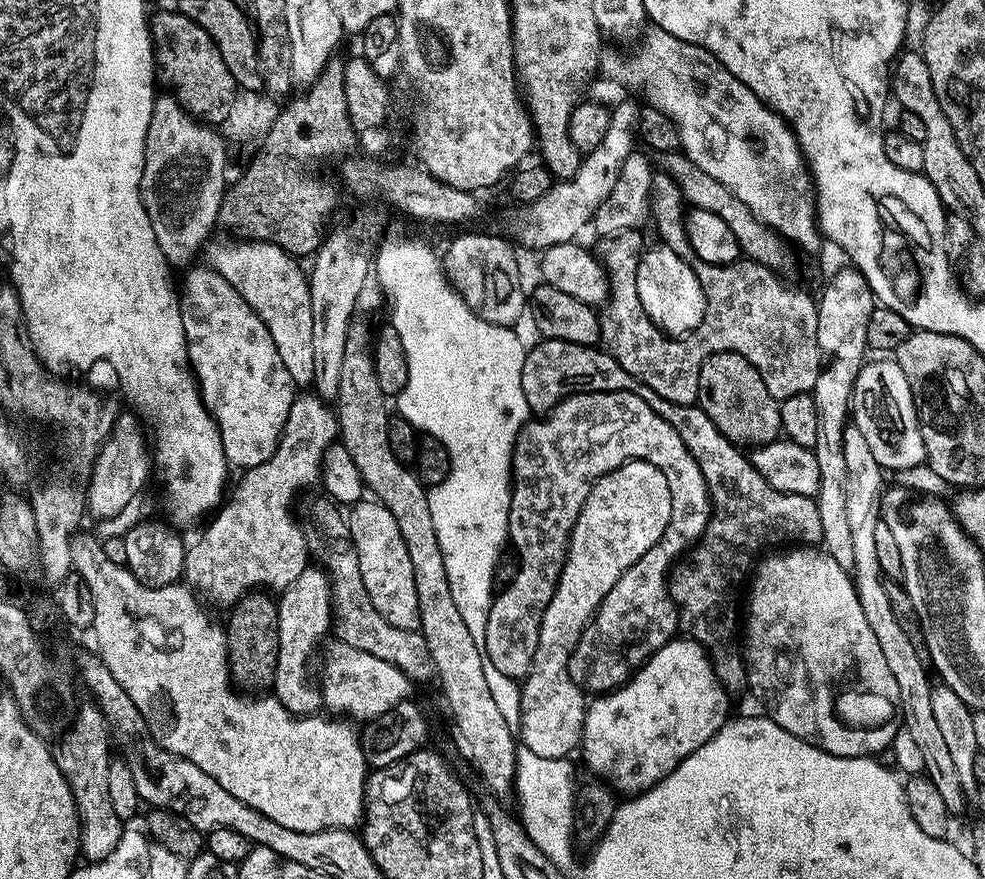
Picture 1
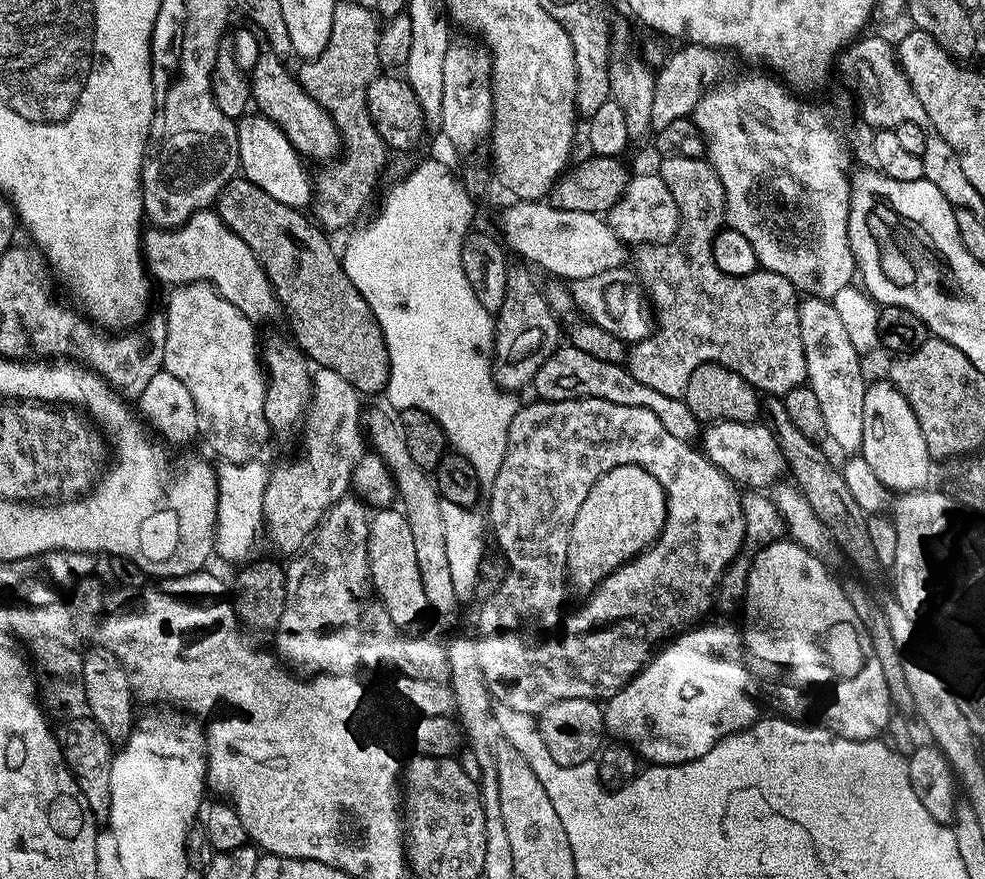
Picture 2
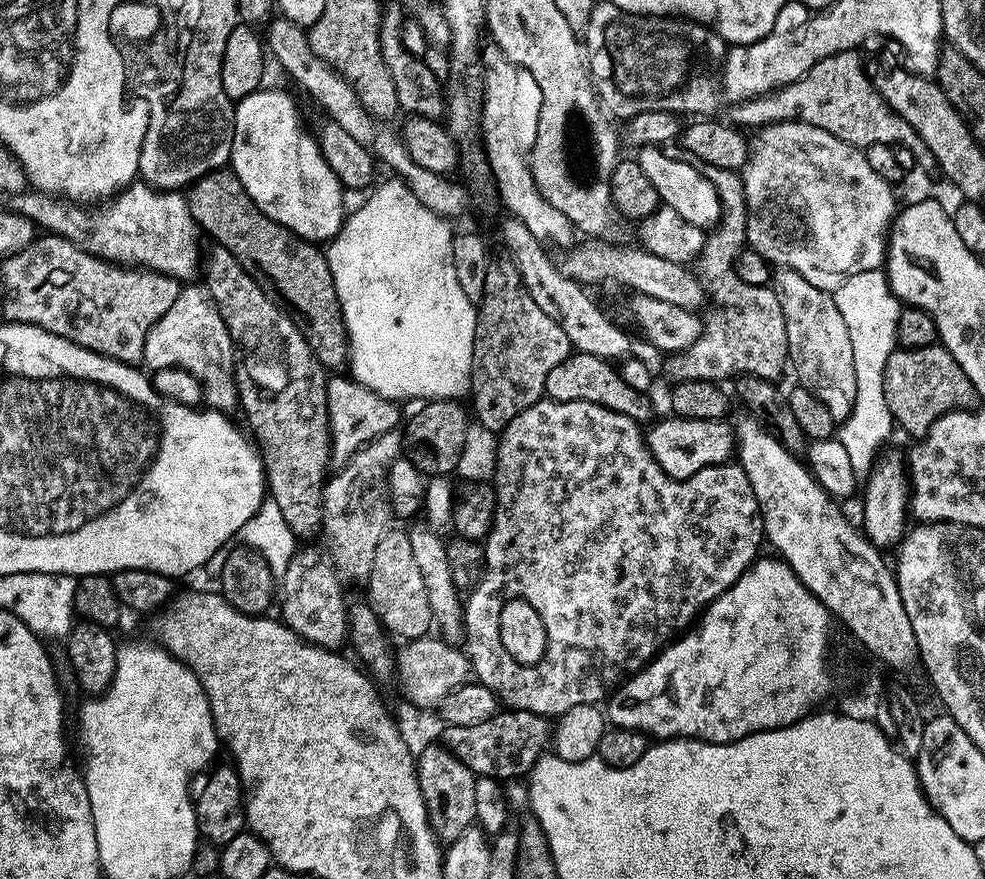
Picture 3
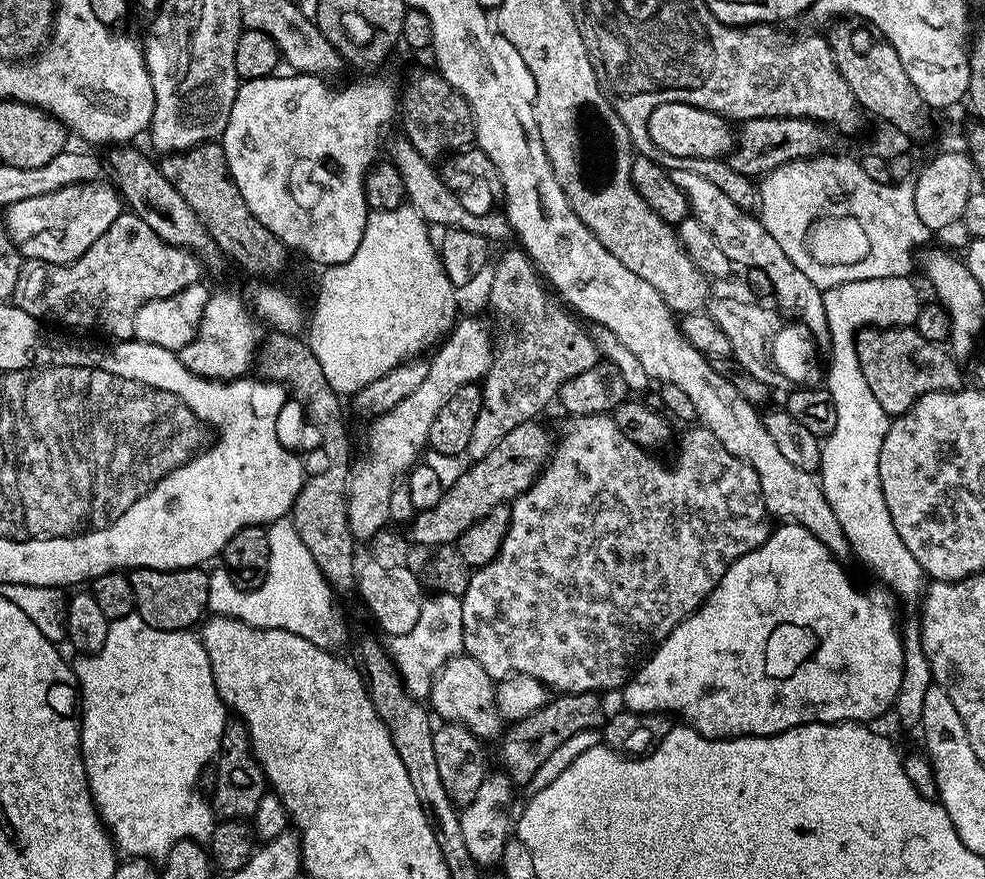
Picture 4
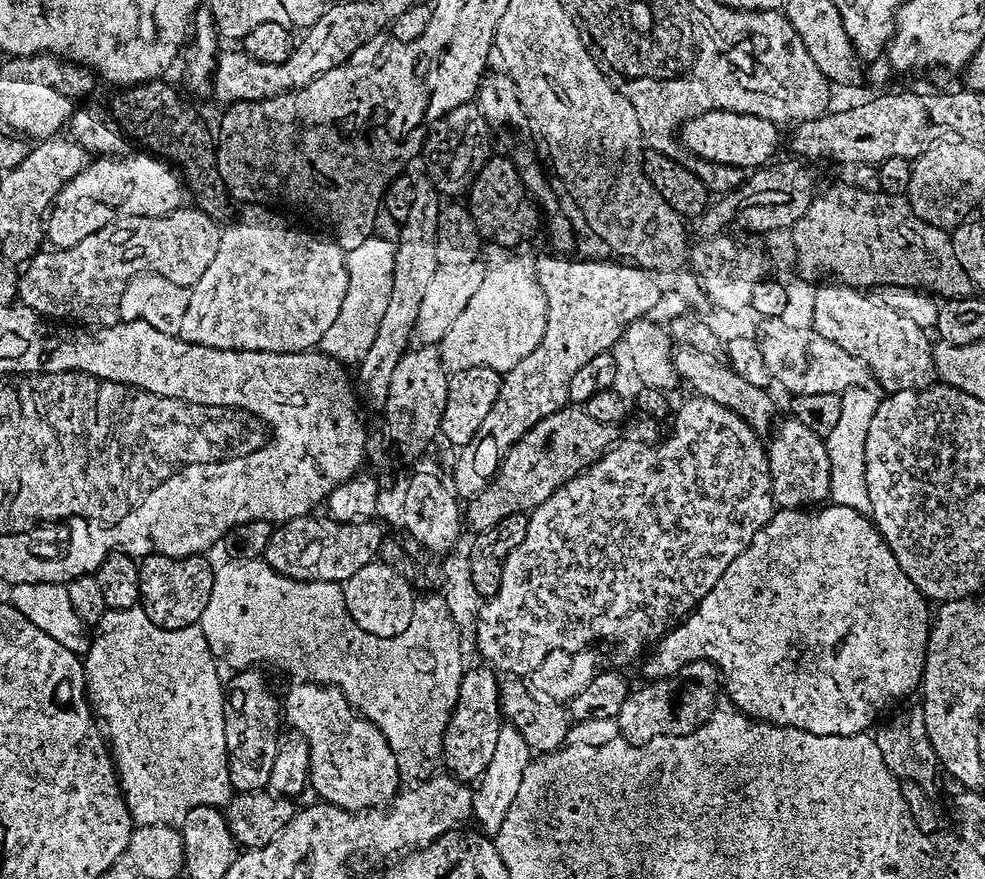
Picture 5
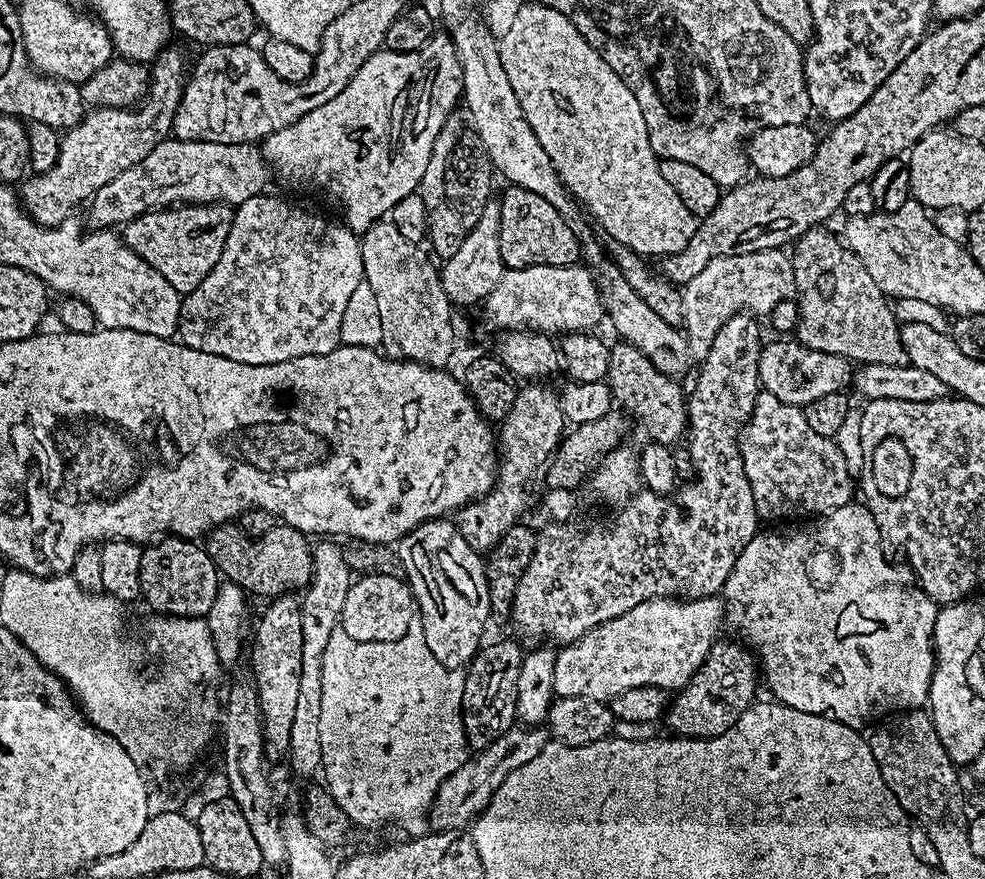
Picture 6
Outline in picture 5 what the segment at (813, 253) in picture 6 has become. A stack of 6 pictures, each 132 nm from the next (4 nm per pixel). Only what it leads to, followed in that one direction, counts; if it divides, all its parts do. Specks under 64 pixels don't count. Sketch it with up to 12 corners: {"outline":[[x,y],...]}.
{"outline":[[821,283],[816,332],[885,393],[924,360],[925,329],[867,291]]}

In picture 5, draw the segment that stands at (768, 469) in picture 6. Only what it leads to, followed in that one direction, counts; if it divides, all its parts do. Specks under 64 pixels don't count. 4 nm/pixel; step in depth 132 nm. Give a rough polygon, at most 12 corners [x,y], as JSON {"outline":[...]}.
{"outline":[[785,418],[766,444],[777,509],[829,499],[824,440]]}

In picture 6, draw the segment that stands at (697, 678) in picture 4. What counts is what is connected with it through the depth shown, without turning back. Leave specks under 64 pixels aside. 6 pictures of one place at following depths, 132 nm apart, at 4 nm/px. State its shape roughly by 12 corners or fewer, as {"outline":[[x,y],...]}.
{"outline":[[853,502],[761,531],[722,616],[779,703],[928,703],[937,605]]}

